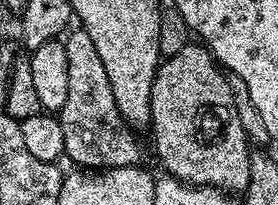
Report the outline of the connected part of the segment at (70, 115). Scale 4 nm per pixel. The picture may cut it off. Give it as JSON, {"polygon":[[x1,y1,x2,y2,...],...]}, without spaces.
{"polygon":[[74,27,65,34,62,46,68,54,68,99,64,99,64,107,60,110,65,156,71,157,75,166,83,169,137,166,142,161,142,145,134,141,135,130,126,124,120,115,120,107,116,107,116,95,112,95,108,71,104,71,104,63,100,63,100,54,96,52,92,39,83,29]]}

